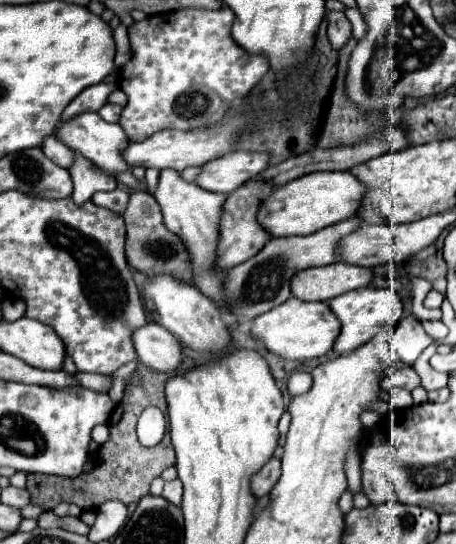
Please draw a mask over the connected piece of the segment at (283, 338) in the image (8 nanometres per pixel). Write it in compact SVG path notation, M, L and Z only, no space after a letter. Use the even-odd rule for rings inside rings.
M295 297L273 307L267 313L261 313L259 317L255 317L251 325L251 335L255 339L261 339L267 351L287 361L307 361L327 355L333 347L337 331L339 331L339 321L331 313L327 303L307 303L307 301L297 301Z

